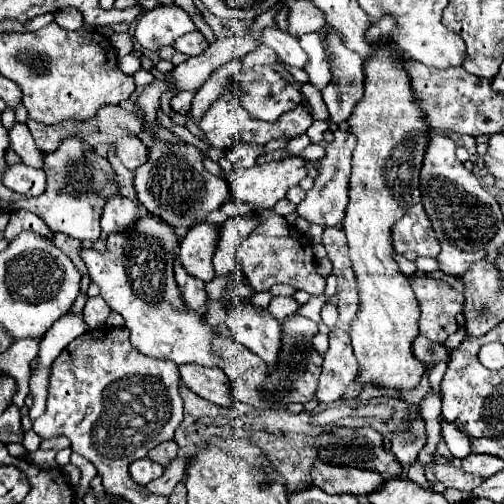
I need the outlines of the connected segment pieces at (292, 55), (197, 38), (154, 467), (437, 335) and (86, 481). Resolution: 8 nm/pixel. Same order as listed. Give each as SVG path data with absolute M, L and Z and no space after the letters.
M271 27L265 29L263 35L261 35L261 43L271 47L291 67L303 69L307 65L307 61L309 61L307 53L299 45L299 39L291 37L289 33L285 33L281 29L275 29L275 27L273 29Z
M193 31L193 33L187 33L187 35L183 35L181 39L177 39L175 49L181 51L181 53L187 53L187 55L191 55L191 57L195 57L195 55L201 55L201 51L205 51L207 45L209 45L209 43L207 43L207 39L203 37L203 33L201 33L201 31Z
M149 457L133 461L131 467L129 467L129 471L131 471L133 481L139 483L139 485L147 485L149 481L153 481L153 479L157 479L157 477L163 475L163 467L159 463L155 463L155 461L151 461Z
M413 275L409 281L421 305L419 333L433 342L443 343L451 333L457 331L455 315L463 311L463 295L445 281L431 277Z
M73 452L73 459L78 460L77 462L74 461L73 463L81 471L79 490L76 496L78 499L83 499L90 489L90 482L92 481L93 477L97 475L97 470L91 462L87 461L84 457L75 452Z

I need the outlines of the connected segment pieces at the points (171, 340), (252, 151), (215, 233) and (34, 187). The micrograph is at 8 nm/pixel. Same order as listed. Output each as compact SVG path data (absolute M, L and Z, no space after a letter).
M147 213L137 219L125 233L111 233L105 239L105 249L95 251L81 247L79 255L85 261L91 281L99 285L101 297L107 305L125 319L125 327L131 331L131 343L149 357L169 359L177 365L197 363L217 367L219 359L213 355L213 337L221 327L211 327L201 315L189 311L181 303L173 267L177 257L179 239L171 225L161 217Z
M235 143L233 147L227 149L227 159L235 167L251 167L259 155L263 155L261 145L251 145L251 143Z
M201 223L193 227L181 241L179 263L189 275L201 279L203 283L209 283L215 277L211 257L215 253L217 241L219 241L219 227L211 223Z
M23 163L9 165L9 169L3 175L3 183L27 197L39 197L45 193L45 173L43 171L33 171L33 167L25 167Z

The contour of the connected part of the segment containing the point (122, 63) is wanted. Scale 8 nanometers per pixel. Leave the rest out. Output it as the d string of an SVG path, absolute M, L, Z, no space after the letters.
M133 54L120 57L118 59L118 63L119 68L127 75L133 75L135 72L141 69L140 60L133 56Z

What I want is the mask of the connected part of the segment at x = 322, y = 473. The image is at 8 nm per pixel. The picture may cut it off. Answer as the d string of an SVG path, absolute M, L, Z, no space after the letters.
M315 463L313 467L313 485L329 495L349 493L355 497L367 497L383 483L385 477L375 471L361 471L357 467L329 467L327 463Z

